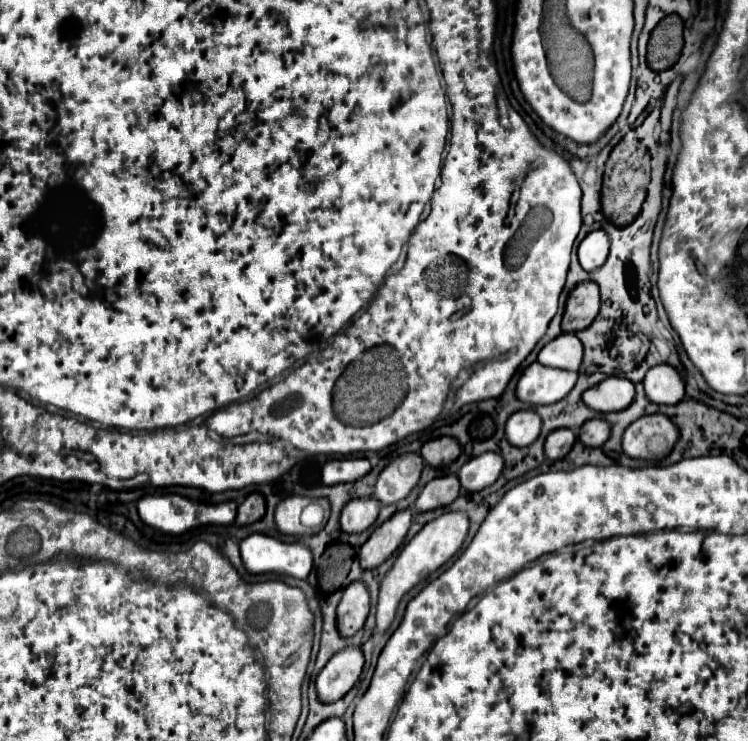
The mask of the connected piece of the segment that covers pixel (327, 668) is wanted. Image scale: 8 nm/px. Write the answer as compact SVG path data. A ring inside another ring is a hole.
M346 647L338 651L320 671L316 679L318 697L324 703L342 699L358 681L364 667L364 653L360 647Z

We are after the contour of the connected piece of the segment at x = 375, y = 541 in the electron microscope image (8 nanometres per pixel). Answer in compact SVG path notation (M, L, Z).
M412 509L396 511L388 521L384 521L360 547L360 565L364 569L374 569L384 563L404 541L412 523Z

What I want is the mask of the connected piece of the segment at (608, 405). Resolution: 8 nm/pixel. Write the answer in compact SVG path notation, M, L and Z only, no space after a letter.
M608 377L582 395L584 403L596 411L620 411L634 399L634 383L626 377Z

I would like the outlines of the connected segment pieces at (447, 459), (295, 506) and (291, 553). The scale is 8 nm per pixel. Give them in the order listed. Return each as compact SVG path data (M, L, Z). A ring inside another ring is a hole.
M438 437L424 443L420 449L420 455L428 465L444 467L444 465L450 465L460 455L460 451L462 447L454 437Z
M290 495L286 499L282 499L276 507L276 527L280 533L286 533L286 535L312 535L312 533L318 533L324 523L320 527L304 527L300 523L300 513L306 505L310 503L320 503L326 513L328 513L328 499L320 497L320 499L312 499L312 497L304 497L304 495Z
M250 533L240 541L240 553L250 573L280 573L306 579L312 569L312 551L302 543L284 543L266 533Z

